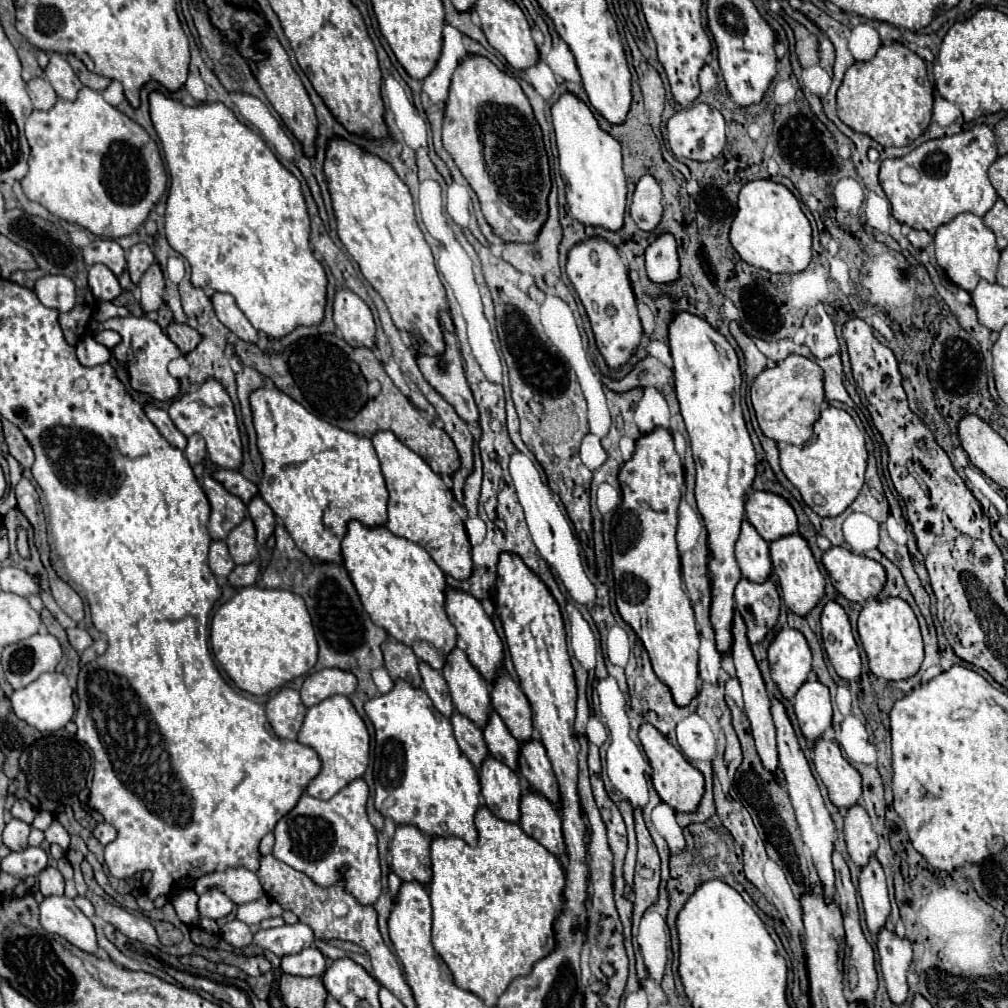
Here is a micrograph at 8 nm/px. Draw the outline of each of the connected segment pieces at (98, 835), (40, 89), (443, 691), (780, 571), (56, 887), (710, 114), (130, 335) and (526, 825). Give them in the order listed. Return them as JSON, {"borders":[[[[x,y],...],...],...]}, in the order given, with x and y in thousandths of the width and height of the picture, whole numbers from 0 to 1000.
{"borders":[[[[98,816],[98,818],[94,820],[92,828],[94,828],[94,832],[96,832],[100,838],[108,838],[110,834],[116,832],[116,824],[114,824],[114,820],[108,818],[108,816]]],[[[37,76],[37,78],[31,78],[27,82],[27,86],[29,86],[29,96],[31,96],[35,108],[49,110],[57,102],[57,92],[49,80]]],[[[416,658],[416,666],[420,672],[420,684],[424,686],[432,703],[445,713],[451,707],[451,703],[449,703],[449,697],[445,691],[445,682],[443,682],[439,670],[436,666],[428,664],[424,658]]],[[[793,529],[777,531],[777,533],[769,535],[769,539],[763,539],[763,547],[765,547],[767,566],[773,572],[773,580],[775,580],[777,594],[779,594],[781,602],[787,608],[795,610],[795,612],[801,610],[813,598],[813,594],[814,594],[816,586],[818,586],[818,572],[814,570],[801,537]]],[[[47,860],[39,866],[39,884],[43,886],[43,890],[47,888],[63,888],[63,868],[53,862],[53,860]]],[[[691,102],[684,108],[672,110],[662,120],[662,136],[666,150],[672,156],[682,156],[688,160],[707,160],[719,146],[719,118],[711,108],[699,102]]],[[[114,314],[106,316],[102,320],[104,326],[112,326],[120,332],[120,340],[110,346],[110,352],[118,358],[118,362],[128,366],[128,378],[130,386],[142,392],[148,392],[152,398],[168,398],[178,390],[178,376],[170,374],[166,368],[166,362],[170,356],[176,356],[180,352],[178,344],[162,330],[162,326],[144,314]]],[[[521,787],[517,791],[517,822],[537,836],[551,850],[561,848],[563,838],[559,832],[557,809],[551,801],[539,791],[531,787]]]]}

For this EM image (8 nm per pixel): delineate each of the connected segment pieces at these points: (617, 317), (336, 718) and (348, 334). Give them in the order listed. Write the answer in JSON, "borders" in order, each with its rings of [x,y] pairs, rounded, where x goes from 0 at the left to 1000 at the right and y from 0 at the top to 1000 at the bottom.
{"borders":[[[[582,235],[580,239],[570,241],[563,251],[563,273],[568,281],[590,330],[592,344],[600,354],[604,364],[616,364],[624,358],[626,350],[634,342],[636,336],[636,318],[632,314],[632,303],[626,287],[626,279],[622,273],[622,265],[618,263],[614,249],[598,235]]],[[[330,689],[330,691],[324,691],[322,695],[311,699],[303,709],[303,715],[297,725],[295,735],[311,741],[320,755],[316,769],[305,779],[303,787],[309,791],[328,793],[334,785],[344,781],[348,775],[360,771],[360,767],[364,763],[366,727],[364,727],[360,713],[352,705],[350,697],[342,689]]],[[[338,287],[332,291],[330,316],[338,334],[348,340],[348,344],[372,344],[374,336],[368,307],[350,289]]]]}

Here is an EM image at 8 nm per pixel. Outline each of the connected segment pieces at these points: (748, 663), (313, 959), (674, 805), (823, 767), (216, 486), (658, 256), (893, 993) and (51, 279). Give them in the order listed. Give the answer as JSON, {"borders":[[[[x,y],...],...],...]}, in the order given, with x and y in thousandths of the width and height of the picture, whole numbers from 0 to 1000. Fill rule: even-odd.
{"borders":[[[[729,606],[729,614],[727,614],[727,622],[725,622],[725,628],[727,628],[727,640],[725,640],[725,652],[727,652],[727,658],[729,658],[729,672],[737,684],[737,695],[739,695],[739,709],[743,711],[743,717],[745,717],[745,725],[747,725],[747,733],[749,733],[749,741],[751,741],[751,747],[757,755],[757,759],[763,763],[763,765],[769,765],[771,763],[771,737],[769,737],[769,723],[767,723],[767,713],[765,713],[765,697],[763,697],[763,689],[761,689],[761,684],[759,684],[759,678],[757,678],[757,672],[755,672],[755,666],[749,658],[749,652],[745,648],[745,640],[741,638],[741,620],[737,618],[737,614],[733,614],[733,606]]],[[[311,938],[305,939],[293,947],[283,947],[279,951],[279,961],[283,965],[289,967],[301,967],[301,969],[309,969],[309,967],[320,967],[324,961],[324,951],[322,947]]],[[[638,719],[634,723],[634,735],[644,751],[644,757],[648,761],[648,781],[654,787],[656,795],[660,795],[666,803],[676,805],[676,807],[688,807],[693,803],[693,797],[697,793],[699,787],[699,775],[697,775],[697,767],[693,763],[689,763],[648,719]]],[[[811,733],[807,741],[807,759],[822,785],[822,793],[840,805],[854,793],[854,769],[836,751],[832,739],[822,733]]],[[[209,471],[201,473],[201,487],[209,499],[207,531],[209,535],[223,535],[225,529],[235,523],[243,513],[243,499],[229,491],[215,475]]],[[[656,231],[640,249],[642,273],[650,281],[666,281],[674,275],[672,241],[666,231]]],[[[876,920],[870,928],[870,943],[874,967],[880,977],[880,985],[886,995],[896,995],[900,991],[900,961],[904,955],[904,936],[892,930],[888,924]]],[[[63,273],[41,275],[35,281],[33,289],[45,305],[57,307],[59,311],[68,309],[74,303],[74,283],[68,275]]]]}

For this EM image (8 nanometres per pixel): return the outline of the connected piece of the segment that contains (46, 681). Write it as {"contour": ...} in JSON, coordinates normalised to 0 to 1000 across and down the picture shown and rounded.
{"contour":[[[43,668],[39,674],[29,678],[27,682],[13,686],[9,693],[13,697],[15,709],[39,725],[59,725],[70,715],[74,707],[72,682],[68,680],[66,670],[63,668]]]}

